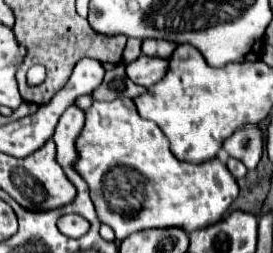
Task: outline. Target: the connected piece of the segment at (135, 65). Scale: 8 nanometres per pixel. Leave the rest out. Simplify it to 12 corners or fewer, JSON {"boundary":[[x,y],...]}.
{"boundary":[[139,56],[127,76],[145,88],[165,76],[169,60]]}

